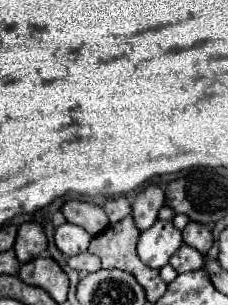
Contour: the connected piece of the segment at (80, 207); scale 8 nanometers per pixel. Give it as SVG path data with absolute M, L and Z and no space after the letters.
M68 201L62 207L62 213L66 217L68 223L80 225L82 229L86 229L92 237L102 233L102 229L108 227L108 217L104 213L102 207L94 205L94 203L84 203L84 201Z

